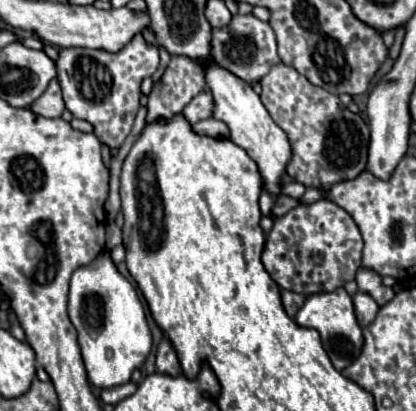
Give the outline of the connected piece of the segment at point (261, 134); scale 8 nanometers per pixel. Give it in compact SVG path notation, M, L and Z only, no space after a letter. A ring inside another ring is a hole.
M209 67L207 69L207 89L215 97L213 117L227 123L227 127L231 131L229 139L235 145L243 147L259 167L259 173L263 177L263 191L265 191L265 195L261 197L261 203L263 203L261 211L265 215L269 215L277 197L281 197L281 177L285 175L287 163L293 157L293 147L287 139L287 133L271 119L271 115L263 107L259 95L253 91L253 87L247 85L245 81L241 81L239 77L231 75L229 71L219 69L219 67Z

